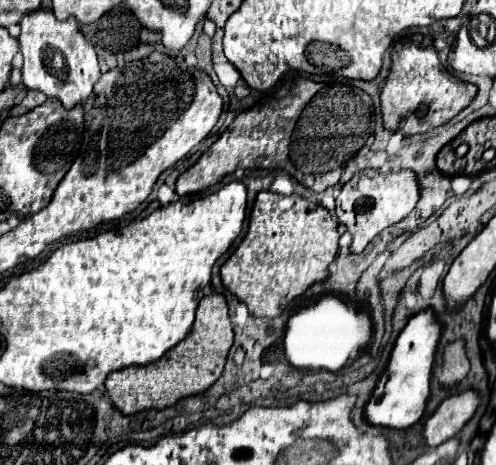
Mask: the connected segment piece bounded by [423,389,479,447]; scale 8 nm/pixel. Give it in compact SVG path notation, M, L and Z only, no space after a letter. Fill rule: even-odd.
M471 389L447 397L425 423L423 437L427 447L437 447L447 439L455 437L463 429L463 425L473 417L477 405L479 395Z

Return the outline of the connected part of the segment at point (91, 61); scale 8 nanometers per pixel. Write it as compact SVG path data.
M39 7L21 19L19 45L23 53L23 83L27 89L43 91L47 97L59 99L67 109L85 101L93 93L93 85L101 75L97 53L73 17L59 21L51 9Z

